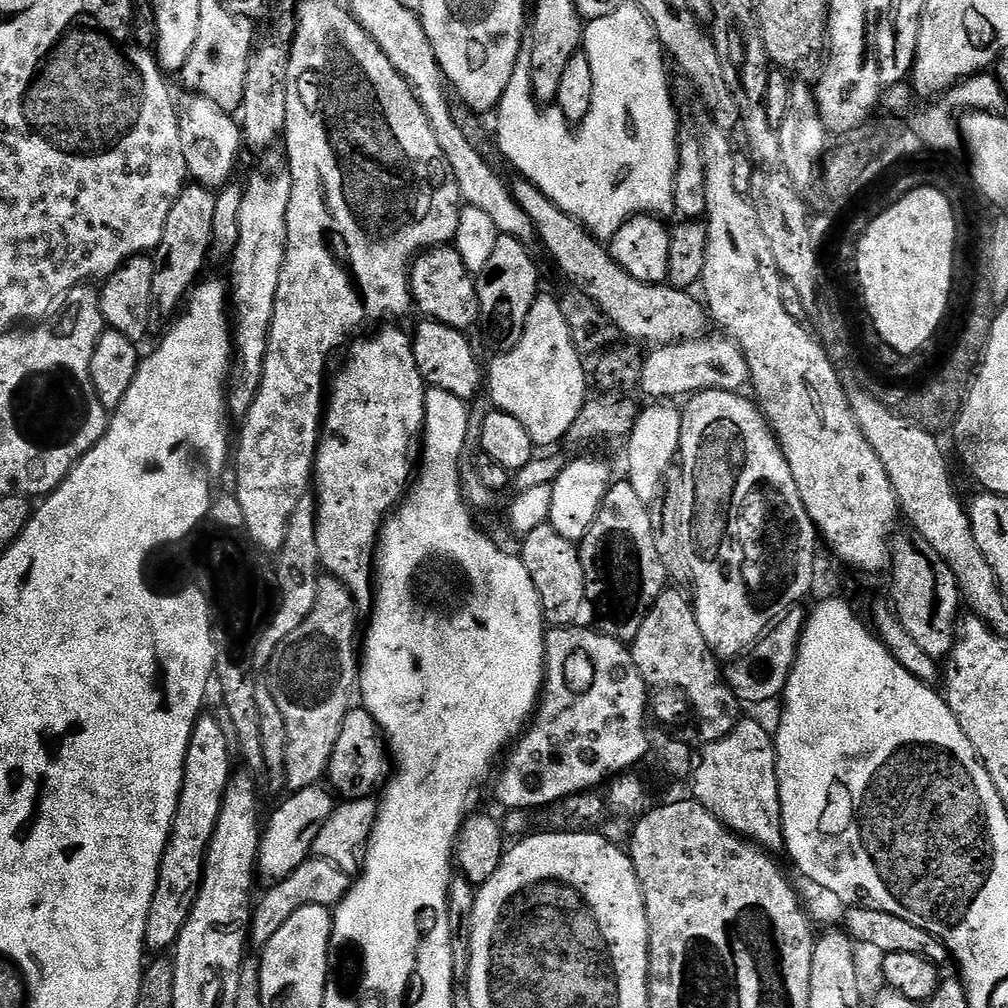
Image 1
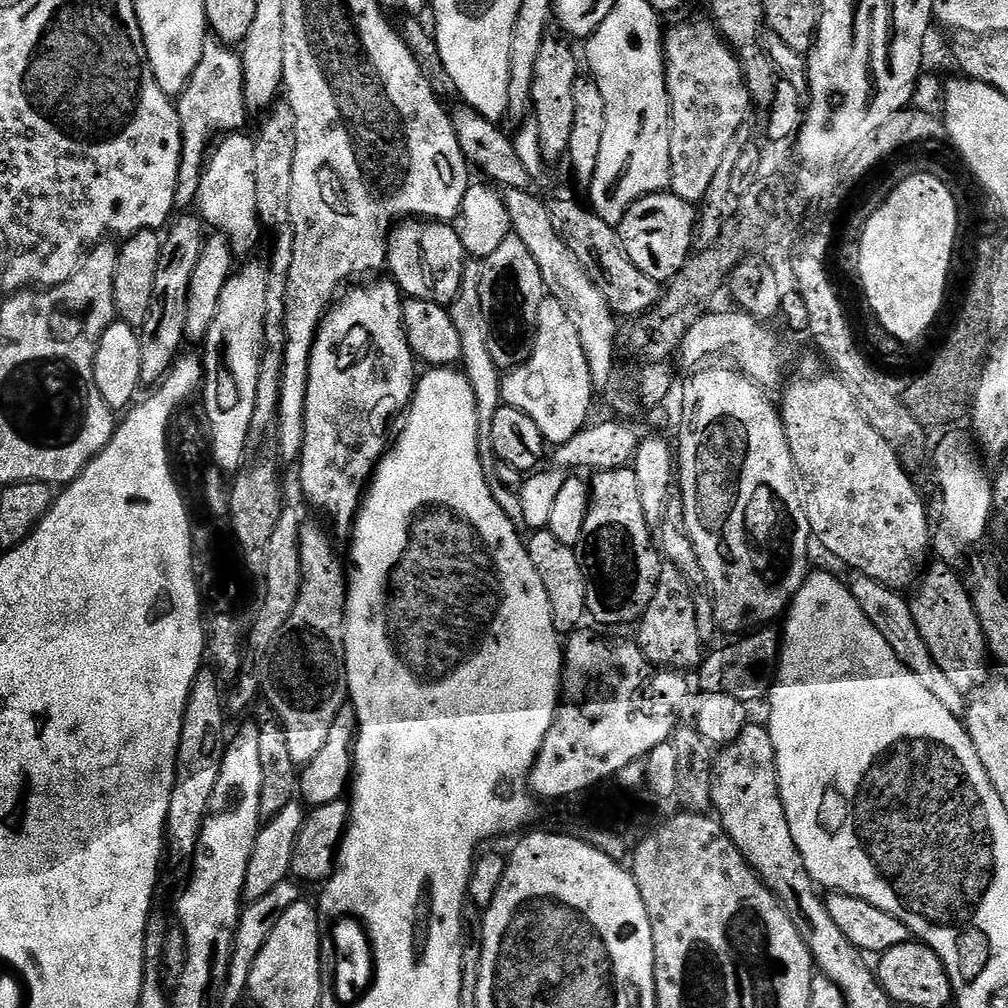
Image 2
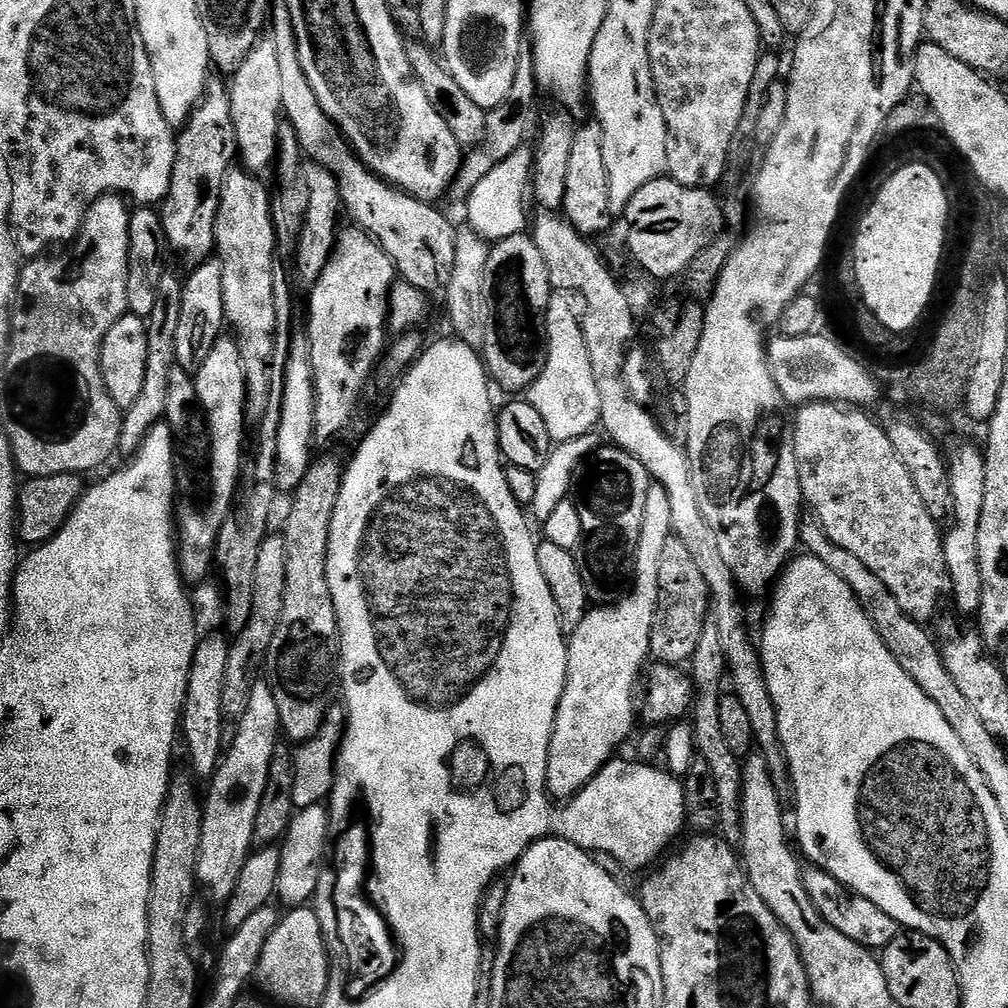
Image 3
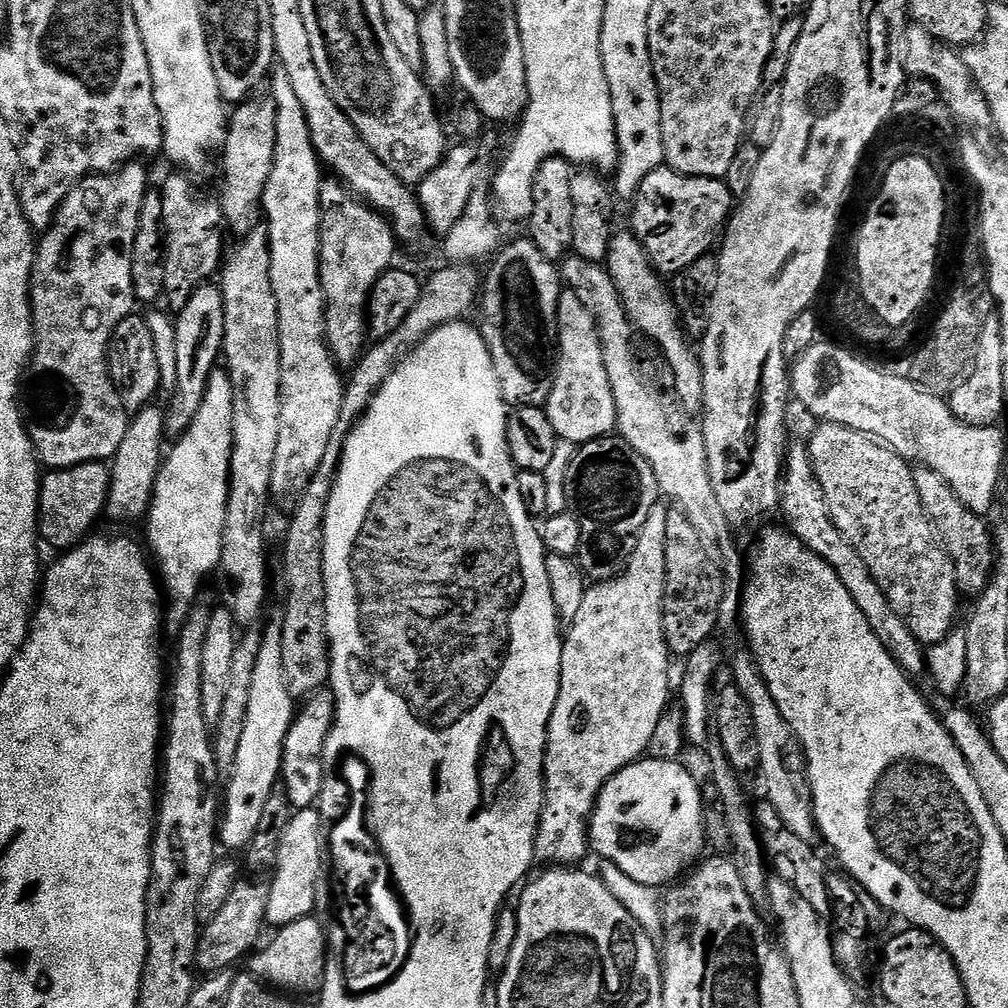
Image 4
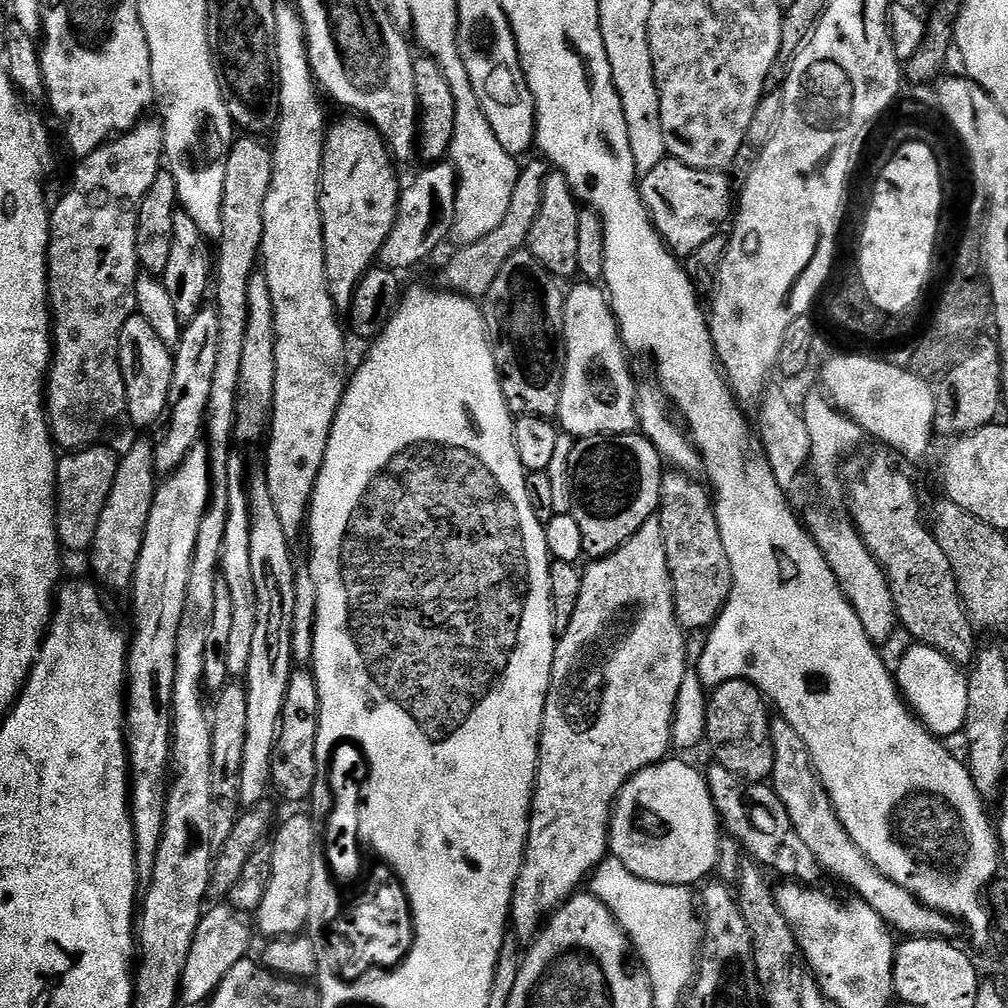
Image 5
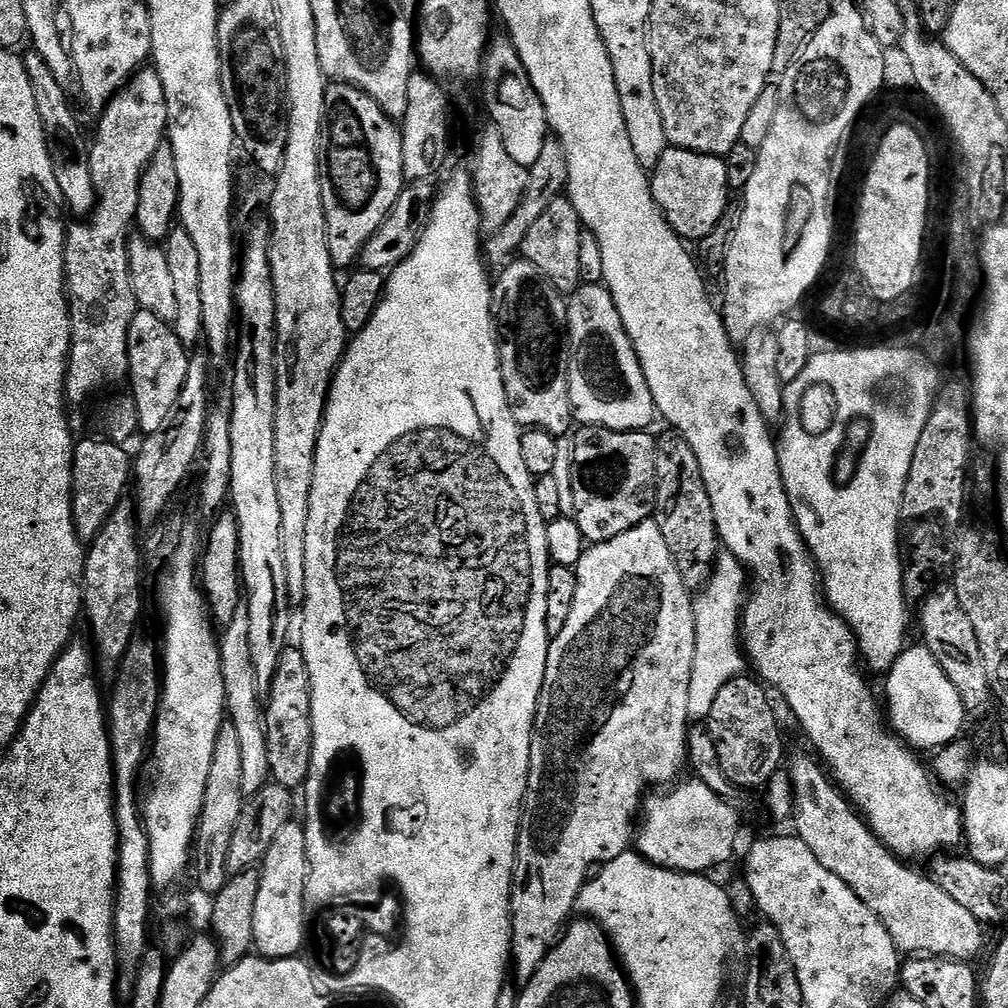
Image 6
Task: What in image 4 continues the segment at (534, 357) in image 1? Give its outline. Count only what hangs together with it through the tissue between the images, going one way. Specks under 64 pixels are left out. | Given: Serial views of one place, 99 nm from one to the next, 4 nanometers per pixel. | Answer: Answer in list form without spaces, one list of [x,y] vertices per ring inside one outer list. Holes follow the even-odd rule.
[[[571,290],[561,291],[556,327],[558,329],[556,377],[552,383],[552,393],[548,399],[546,411],[557,437],[561,440],[569,440],[570,443],[579,446],[596,440],[600,436],[615,433],[616,407],[614,406],[614,394],[610,386],[610,378],[606,374],[606,362],[602,362],[600,329],[596,327],[596,319],[592,316],[592,312]]]

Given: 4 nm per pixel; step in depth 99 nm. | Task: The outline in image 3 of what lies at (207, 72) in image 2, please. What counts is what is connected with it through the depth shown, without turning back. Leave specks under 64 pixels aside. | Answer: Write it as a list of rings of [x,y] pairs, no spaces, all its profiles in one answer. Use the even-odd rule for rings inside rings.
[[[216,78],[209,79],[203,98],[192,110],[192,119],[179,129],[170,190],[158,208],[171,251],[176,251],[188,266],[203,264],[215,253],[220,195],[225,178],[233,171],[237,146],[225,81],[223,84]]]

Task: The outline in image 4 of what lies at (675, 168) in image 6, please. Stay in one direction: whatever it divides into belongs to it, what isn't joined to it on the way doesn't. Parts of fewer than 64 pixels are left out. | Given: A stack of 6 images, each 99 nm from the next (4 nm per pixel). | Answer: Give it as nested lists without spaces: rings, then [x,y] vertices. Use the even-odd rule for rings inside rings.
[[[667,166],[655,168],[646,174],[631,205],[631,231],[657,273],[675,274],[684,271],[696,259],[713,251],[734,211],[732,192],[724,183],[723,179],[687,176]]]

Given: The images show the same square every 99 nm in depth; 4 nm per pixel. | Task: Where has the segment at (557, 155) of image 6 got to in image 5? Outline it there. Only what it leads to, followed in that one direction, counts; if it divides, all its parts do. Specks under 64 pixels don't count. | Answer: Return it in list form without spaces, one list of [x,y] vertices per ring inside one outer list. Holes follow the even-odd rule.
[[[535,159],[521,167],[514,194],[510,194],[510,207],[506,210],[506,218],[502,218],[500,225],[490,230],[486,238],[478,238],[478,242],[457,247],[457,252],[449,258],[444,280],[451,291],[469,298],[487,296],[490,286],[494,286],[494,278],[498,278],[498,270],[506,266],[506,258],[510,258],[527,245],[534,218],[538,218],[538,209],[542,206],[544,179],[550,171],[549,165],[543,159]]]

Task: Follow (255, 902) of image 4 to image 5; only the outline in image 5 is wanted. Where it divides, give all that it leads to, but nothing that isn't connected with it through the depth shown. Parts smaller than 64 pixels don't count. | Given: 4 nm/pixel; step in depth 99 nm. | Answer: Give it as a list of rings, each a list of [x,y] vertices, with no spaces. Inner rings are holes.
[[[216,902],[212,905],[212,909],[209,907],[201,915],[194,942],[190,946],[190,955],[186,957],[186,970],[180,983],[180,999],[185,1005],[207,1005],[218,990],[222,978],[226,978],[226,974],[234,970],[239,960],[249,955],[248,947],[252,944],[254,928],[245,913],[239,912],[227,902]]]

